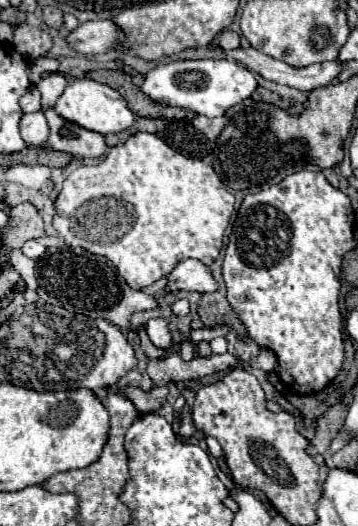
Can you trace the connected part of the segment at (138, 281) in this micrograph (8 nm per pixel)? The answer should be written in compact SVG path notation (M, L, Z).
M138 132L134 136L130 136L124 144L120 146L114 146L108 154L106 154L106 160L96 164L96 166L78 166L76 170L72 170L68 174L68 178L64 180L64 186L54 202L54 208L56 208L56 214L54 214L54 220L52 220L52 226L54 230L58 232L58 236L68 244L68 246L80 246L92 254L98 254L98 256L104 256L106 260L110 260L118 274L128 282L128 286L132 286L134 290L140 290L144 286L150 286L152 282L160 280L162 276L170 274L174 270L174 266L186 258L200 258L204 264L212 264L218 256L220 256L220 250L222 250L222 238L224 238L224 232L228 228L228 222L230 222L230 216L234 212L234 194L220 182L218 174L214 172L212 166L206 166L202 160L196 160L196 158L186 158L182 156L180 152L176 152L174 148L170 148L164 140L160 140L158 136L154 134L146 134L146 132Z

